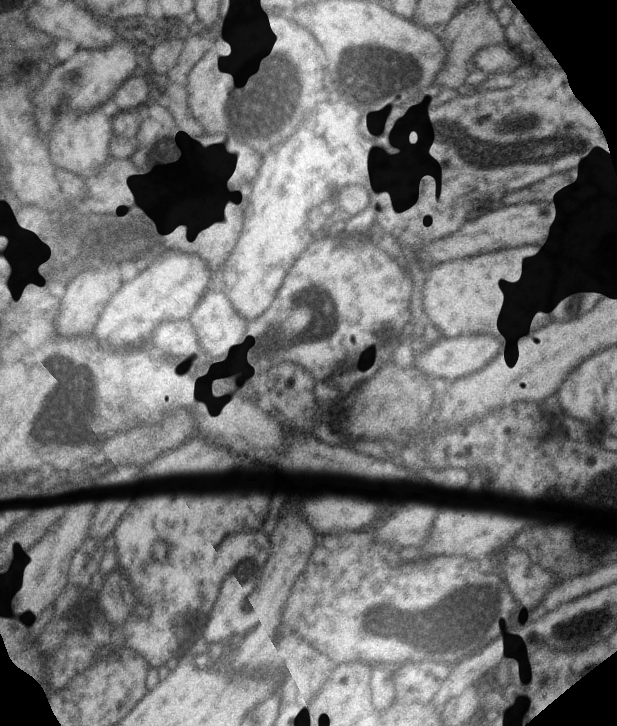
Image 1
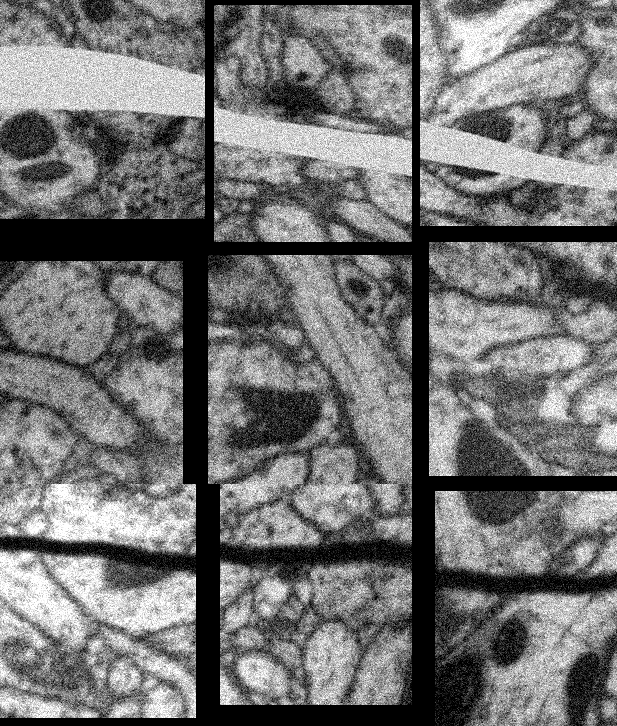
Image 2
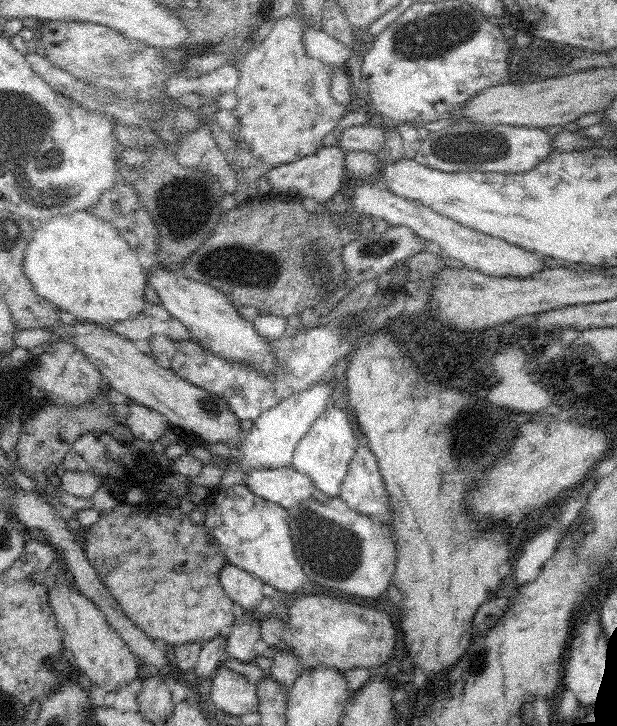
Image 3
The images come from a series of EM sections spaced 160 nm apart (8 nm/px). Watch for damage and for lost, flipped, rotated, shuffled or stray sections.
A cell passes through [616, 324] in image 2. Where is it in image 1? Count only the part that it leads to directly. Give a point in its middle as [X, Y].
[105, 518]

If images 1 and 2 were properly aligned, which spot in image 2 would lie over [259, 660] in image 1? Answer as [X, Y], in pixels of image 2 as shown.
[504, 80]

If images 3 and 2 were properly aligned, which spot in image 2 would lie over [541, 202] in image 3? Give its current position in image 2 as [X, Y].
[546, 211]

